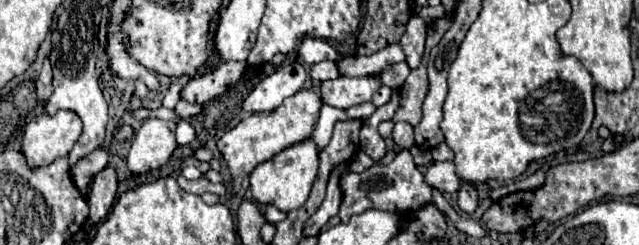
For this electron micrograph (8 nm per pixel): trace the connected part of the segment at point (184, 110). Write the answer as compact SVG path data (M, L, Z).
M178 101L176 107L174 107L174 113L180 117L180 119L188 119L192 115L198 115L202 111L202 105L190 105L188 101Z

